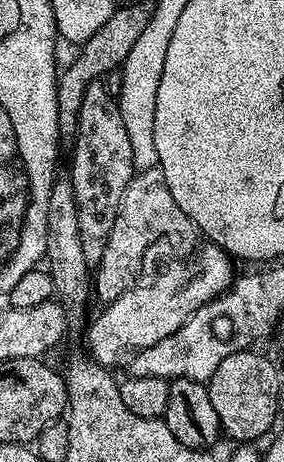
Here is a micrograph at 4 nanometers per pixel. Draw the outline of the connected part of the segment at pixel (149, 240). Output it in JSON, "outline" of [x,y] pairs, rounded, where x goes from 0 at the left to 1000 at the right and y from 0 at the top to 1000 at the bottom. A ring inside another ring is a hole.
{"outline":[[[560,359],[482,370],[451,407],[437,407],[437,424],[423,424],[423,450],[380,511],[380,537],[366,537],[366,554],[327,587],[327,643],[370,658],[437,641],[437,632],[504,608],[500,584],[553,587],[588,571],[651,563],[683,548],[701,524],[683,474],[634,459],[634,442],[606,433],[592,390],[577,390]]]}

